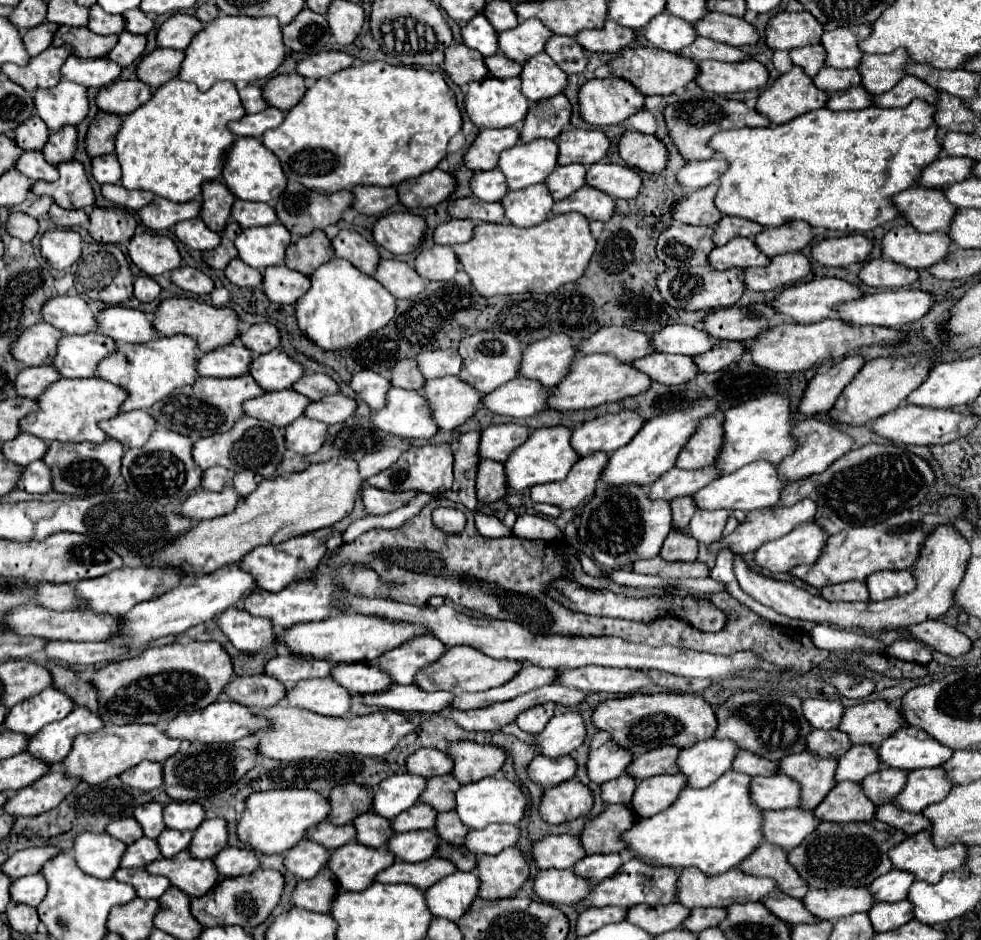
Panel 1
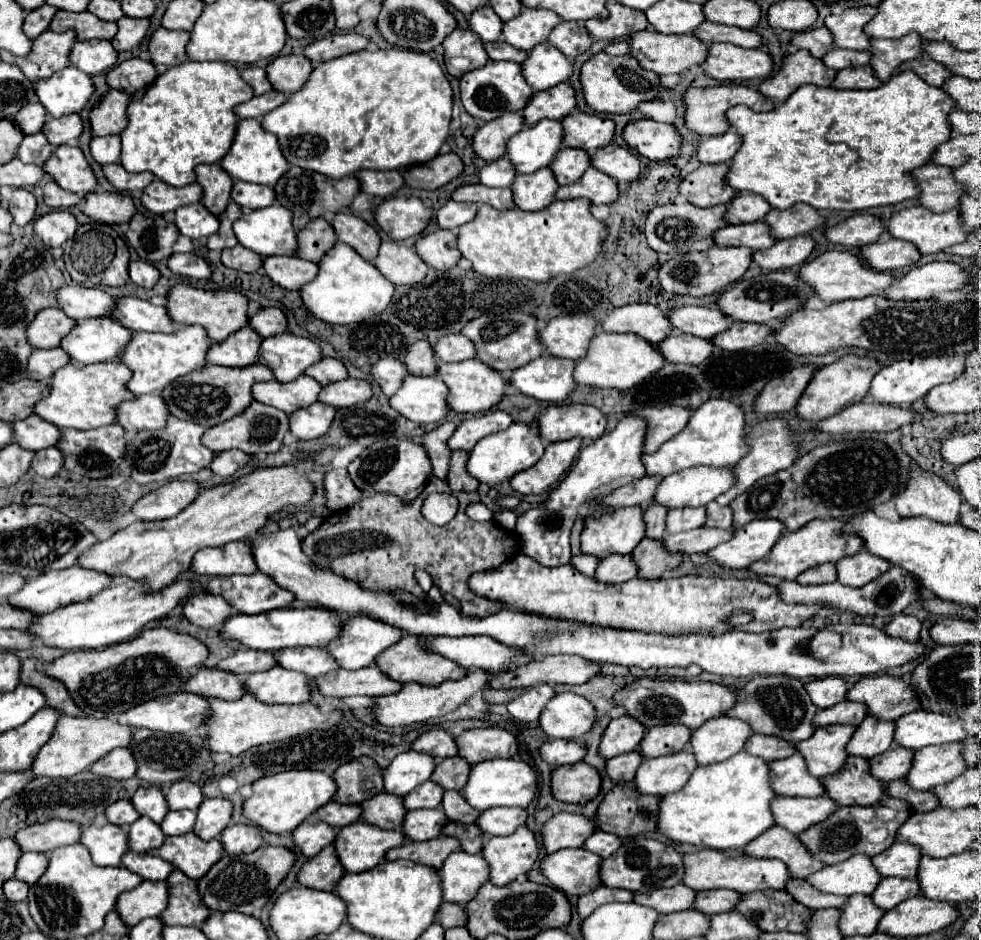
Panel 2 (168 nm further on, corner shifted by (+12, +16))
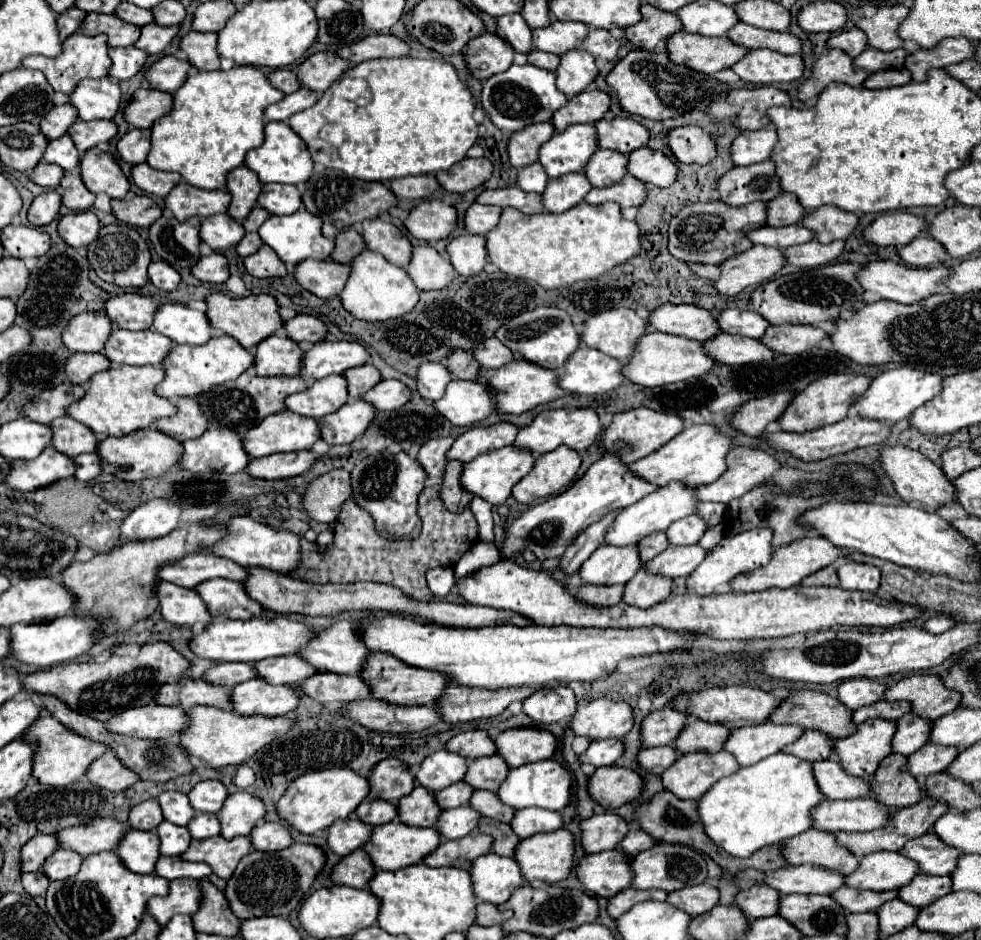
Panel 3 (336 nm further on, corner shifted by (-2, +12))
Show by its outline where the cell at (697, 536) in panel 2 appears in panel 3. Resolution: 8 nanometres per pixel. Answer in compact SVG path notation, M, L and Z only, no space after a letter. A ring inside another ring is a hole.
M697 544L695 546L683 546L683 548L669 546L659 556L645 562L643 568L649 574L661 574L667 578L689 576L703 562L705 554L707 554L707 550L703 550Z

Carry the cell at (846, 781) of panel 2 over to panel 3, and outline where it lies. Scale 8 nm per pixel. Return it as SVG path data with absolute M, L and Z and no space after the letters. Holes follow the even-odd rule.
M891 754L879 764L879 770L873 776L873 790L877 792L877 800L889 808L905 808L913 806L923 798L923 786L903 770L907 764L907 756Z

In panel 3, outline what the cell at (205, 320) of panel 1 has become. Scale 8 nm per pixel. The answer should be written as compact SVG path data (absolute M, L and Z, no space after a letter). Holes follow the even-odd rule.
M211 294L207 296L207 316L211 320L211 326L217 330L223 330L223 334L233 336L243 348L251 350L259 344L259 340L265 340L275 330L283 326L283 320L279 316L279 304L269 294L251 294L247 298L231 298L229 294Z

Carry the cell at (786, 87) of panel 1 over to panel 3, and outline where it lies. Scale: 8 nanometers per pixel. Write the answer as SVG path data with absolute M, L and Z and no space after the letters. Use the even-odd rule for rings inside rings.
M831 50L827 56L821 56L813 66L813 76L799 86L797 98L801 102L817 98L829 82L845 82L849 86L861 86L869 76L867 70L861 70L853 64L853 58L843 50Z

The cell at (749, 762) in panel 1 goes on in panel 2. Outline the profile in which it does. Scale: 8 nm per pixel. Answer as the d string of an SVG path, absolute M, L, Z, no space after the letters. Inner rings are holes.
M753 734L753 736L749 736L749 740L745 744L745 752L771 762L771 760L779 760L779 758L787 758L787 756L795 754L795 748L791 742L777 740L775 736Z

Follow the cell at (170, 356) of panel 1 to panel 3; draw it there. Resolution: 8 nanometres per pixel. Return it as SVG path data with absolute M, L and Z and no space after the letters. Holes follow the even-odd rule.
M227 334L213 336L213 340L209 340L203 346L175 344L171 356L167 356L167 360L163 362L167 376L165 376L163 384L159 384L157 392L159 392L159 396L165 396L169 400L177 400L181 396L197 396L197 394L207 392L211 386L235 380L251 366L253 366L253 354Z

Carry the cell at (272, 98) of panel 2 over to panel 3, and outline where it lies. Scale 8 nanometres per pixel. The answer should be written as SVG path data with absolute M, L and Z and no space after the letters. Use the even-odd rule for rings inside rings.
M301 88L299 92L293 92L289 96L285 96L281 102L277 104L271 104L267 110L265 110L265 120L281 120L285 122L289 116L305 110L305 108L311 108L315 102L319 100L319 96L313 92L313 90L305 90Z

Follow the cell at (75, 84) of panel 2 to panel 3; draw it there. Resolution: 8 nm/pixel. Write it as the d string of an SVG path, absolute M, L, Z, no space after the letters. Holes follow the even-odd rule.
M111 78L83 80L69 96L69 102L79 110L79 120L111 120L121 106L121 88Z

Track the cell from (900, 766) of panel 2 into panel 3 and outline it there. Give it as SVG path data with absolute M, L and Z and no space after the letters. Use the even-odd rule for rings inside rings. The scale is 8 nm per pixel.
M925 744L919 752L909 756L907 770L913 776L931 776L933 772L947 770L947 766L957 758L959 748L939 746L939 744Z

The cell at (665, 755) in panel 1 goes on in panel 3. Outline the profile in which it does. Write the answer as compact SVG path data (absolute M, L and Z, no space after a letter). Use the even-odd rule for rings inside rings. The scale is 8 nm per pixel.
M691 720L687 728L679 734L679 740L675 740L675 748L681 754L689 752L719 752L729 738L731 730L723 724L709 724L703 720Z

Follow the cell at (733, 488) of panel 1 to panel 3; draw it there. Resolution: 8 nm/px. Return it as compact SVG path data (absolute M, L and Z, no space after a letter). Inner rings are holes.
M669 484L667 488L659 488L651 496L639 500L639 504L631 504L631 508L623 508L615 516L615 520L611 522L611 526L607 528L603 544L607 544L607 546L637 544L645 536L649 536L653 532L663 532L675 520L693 514L695 512L695 504L697 504L697 500L695 500L695 488L683 488L683 484Z

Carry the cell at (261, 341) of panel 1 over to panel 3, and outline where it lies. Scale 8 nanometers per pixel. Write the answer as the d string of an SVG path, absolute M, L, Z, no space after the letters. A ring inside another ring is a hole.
M299 314L285 322L287 336L299 344L317 344L327 338L327 326L323 320L311 316L311 314Z

